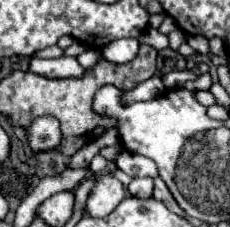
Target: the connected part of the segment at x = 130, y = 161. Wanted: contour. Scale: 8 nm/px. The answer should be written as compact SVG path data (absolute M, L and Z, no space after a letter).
M123 150L119 154L115 164L117 164L117 168L121 168L129 176L149 176L149 178L157 178L159 176L155 162L151 162L151 168L143 168L145 166L145 158L139 156L139 154L131 154L127 150Z

